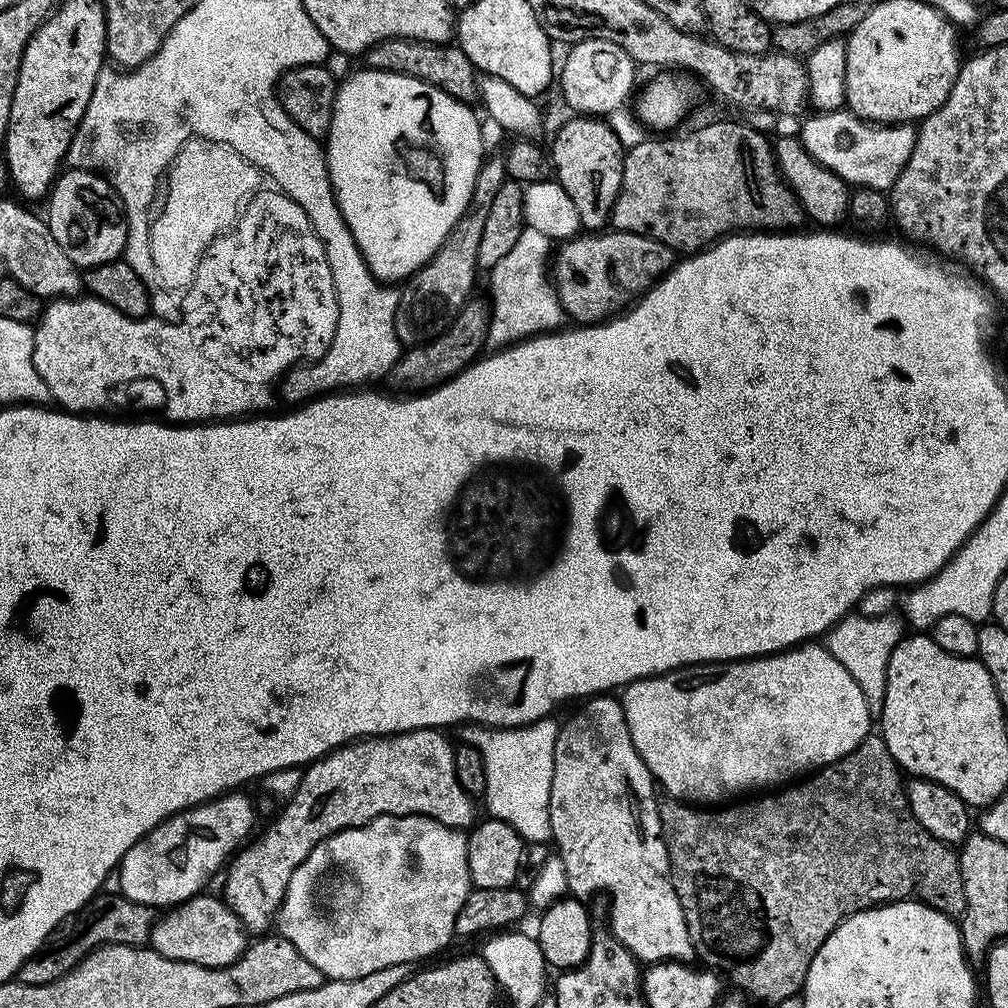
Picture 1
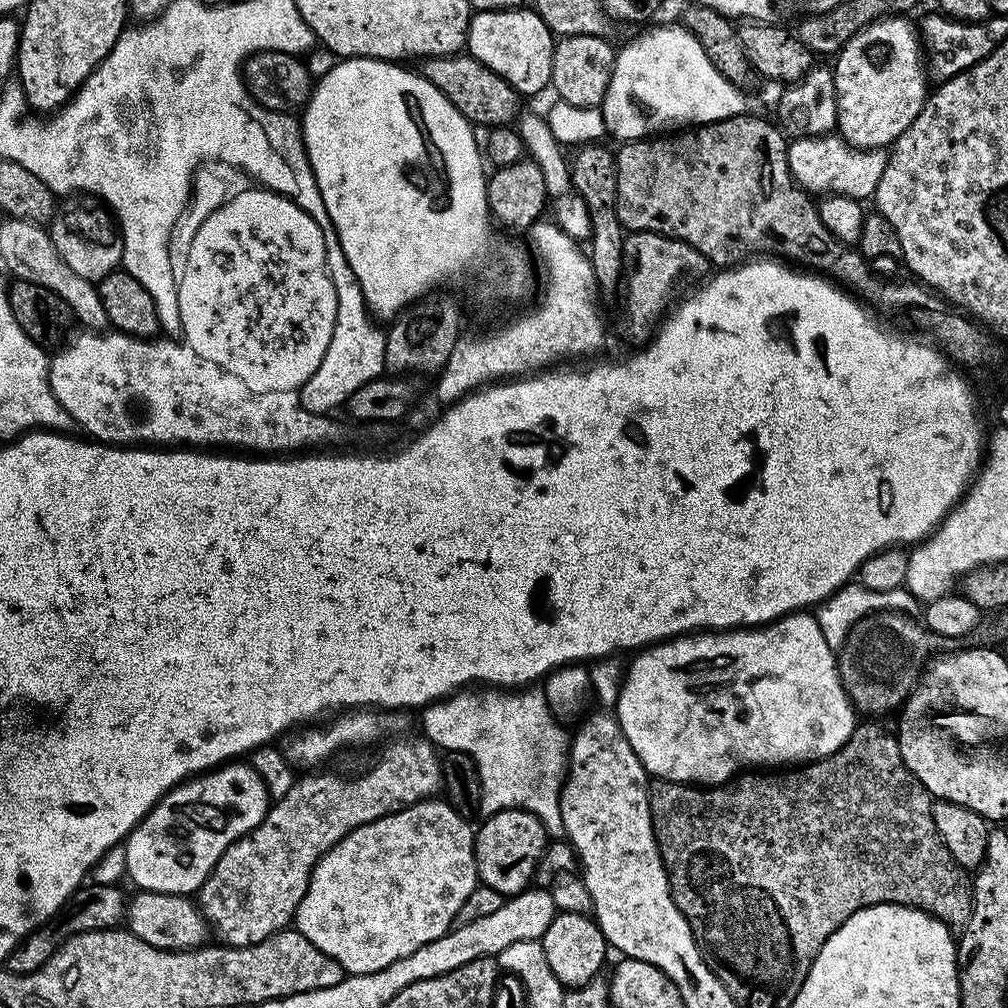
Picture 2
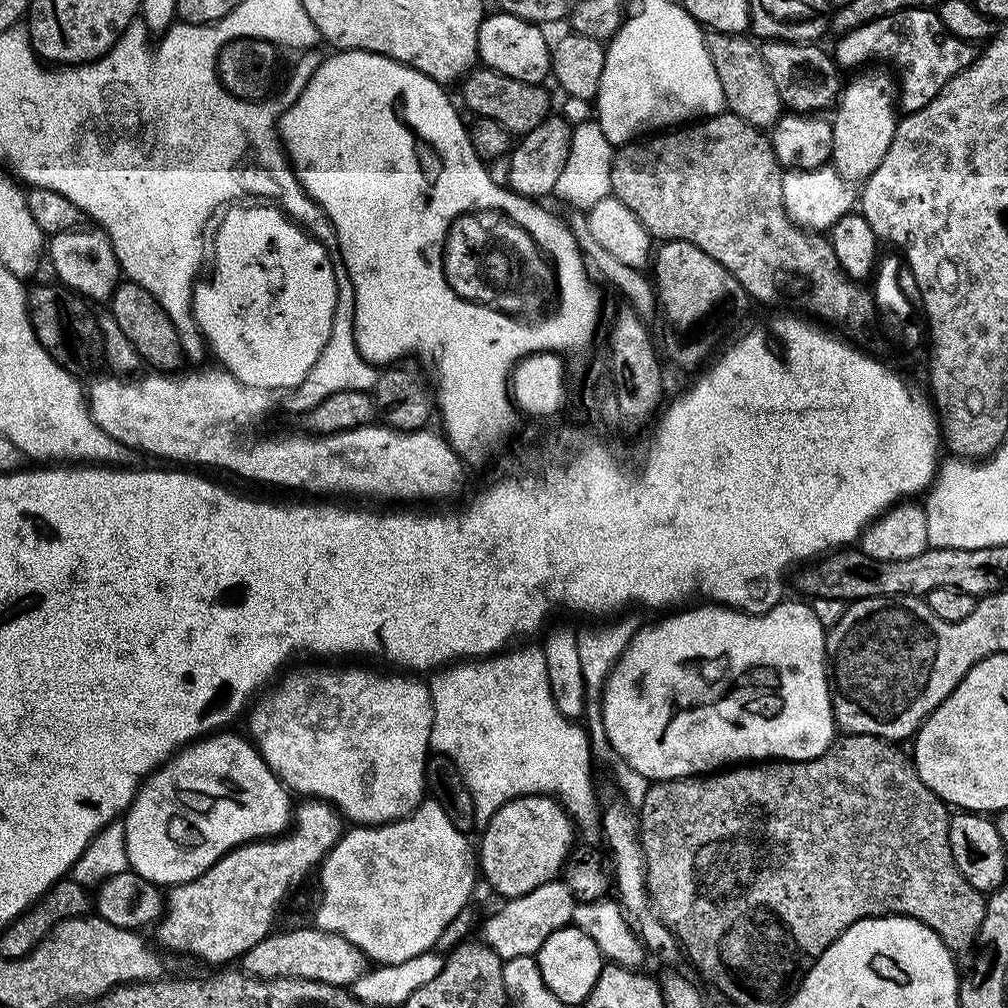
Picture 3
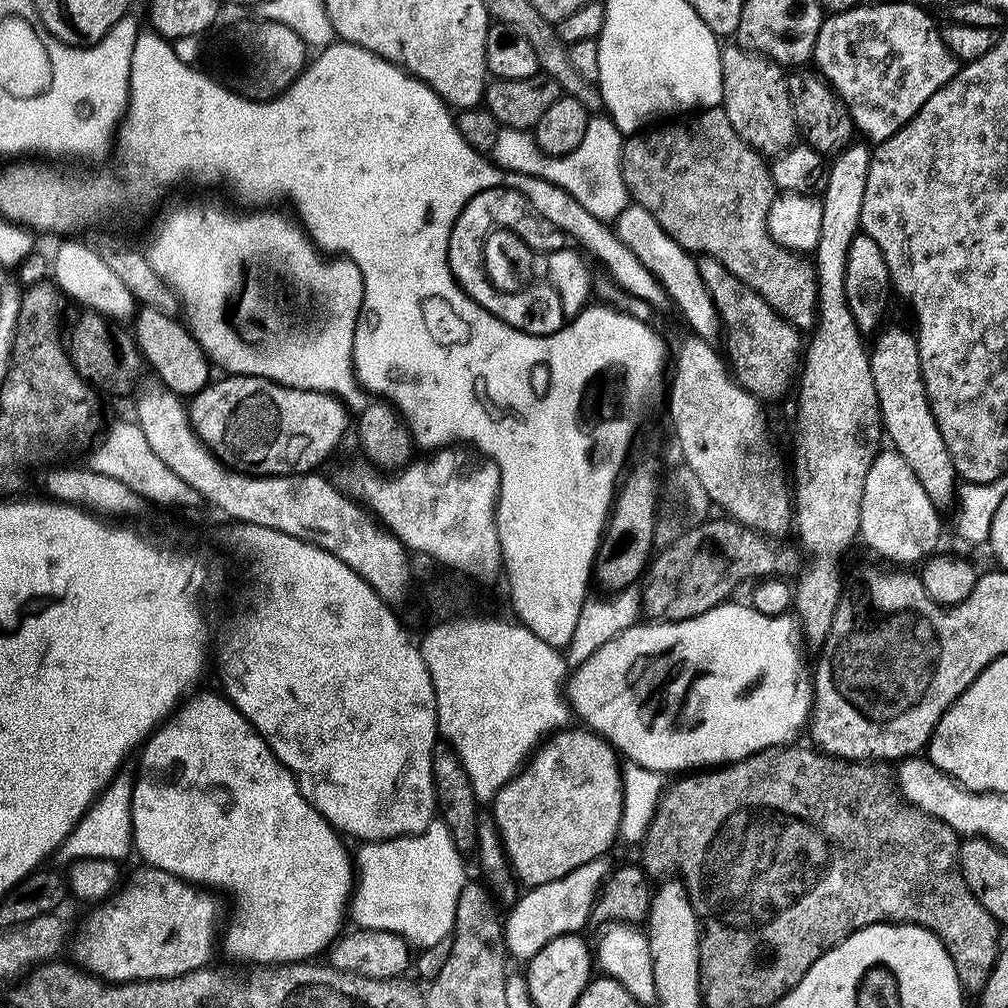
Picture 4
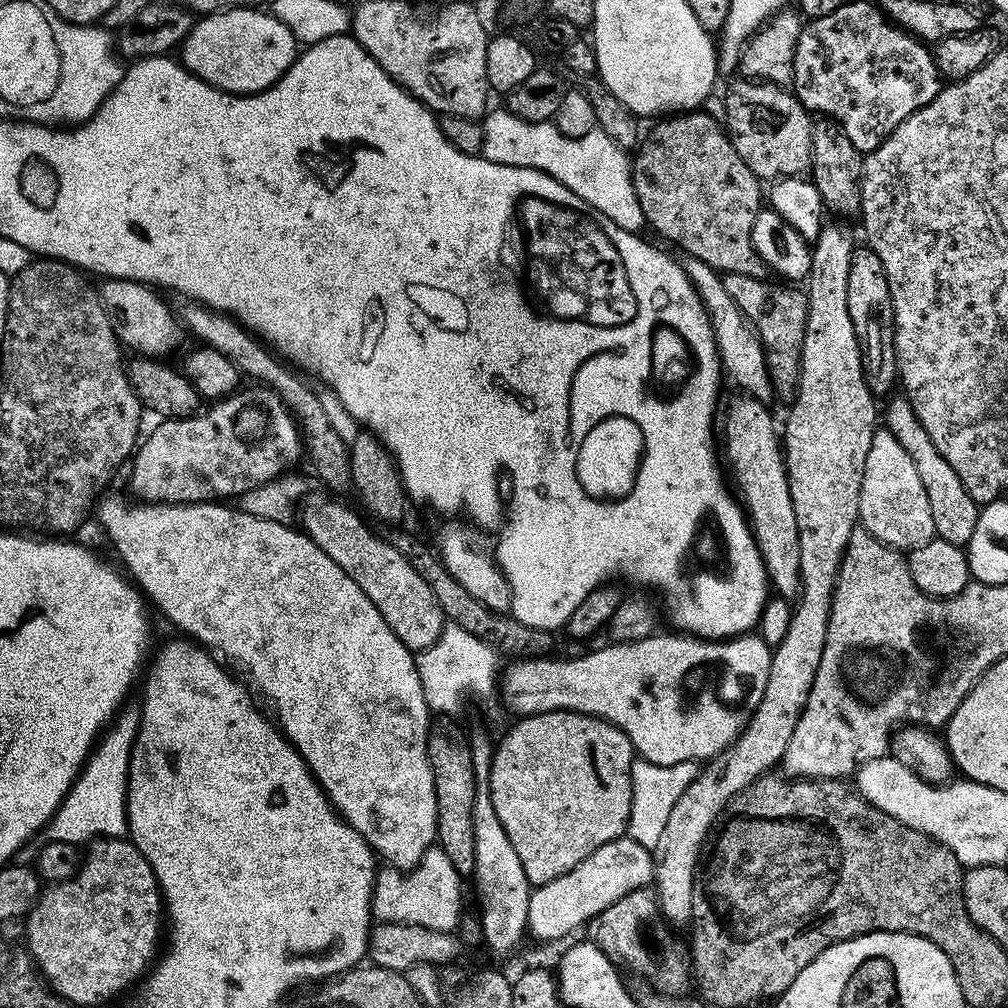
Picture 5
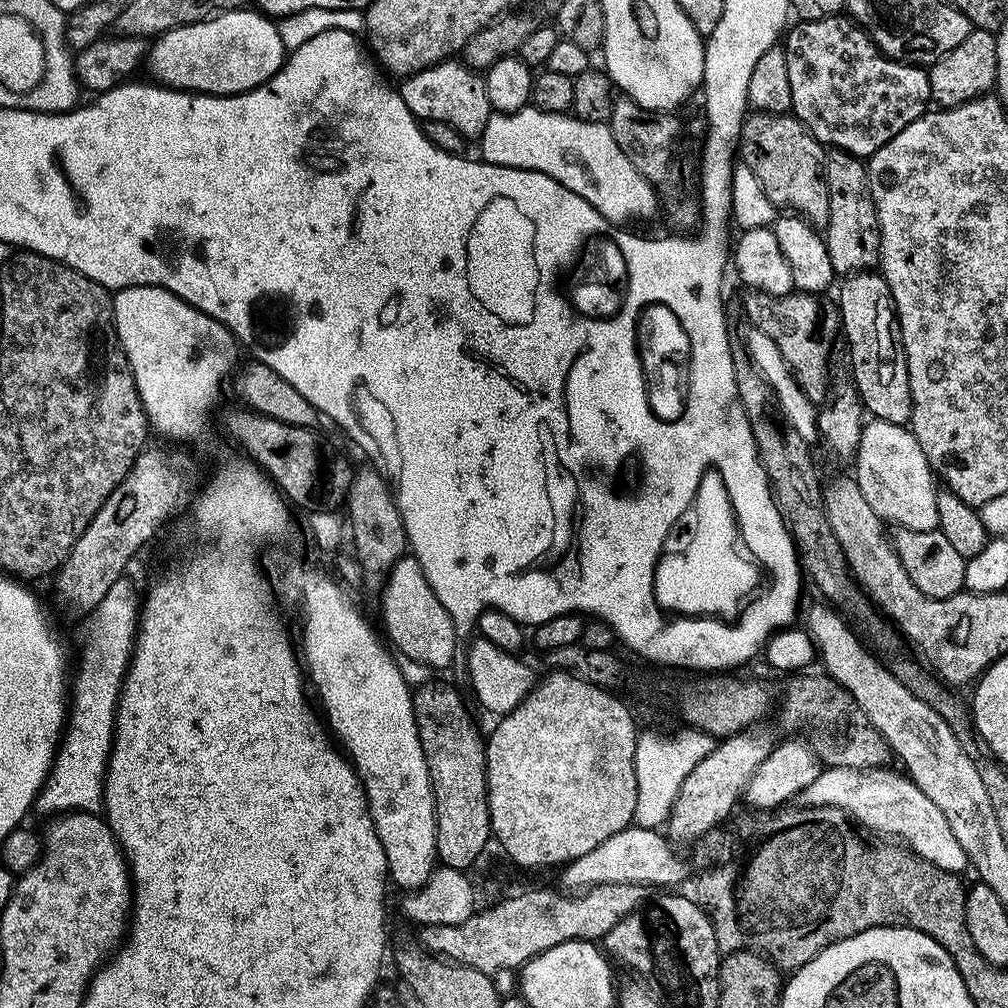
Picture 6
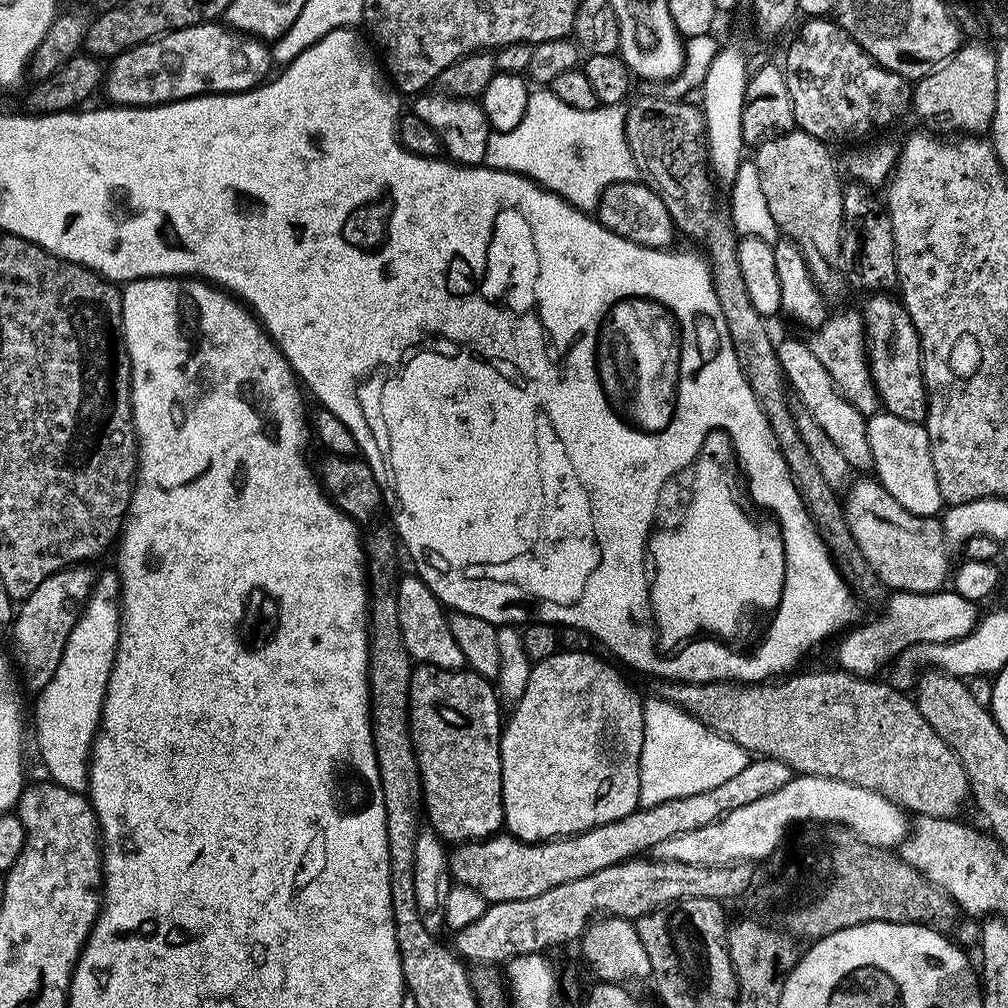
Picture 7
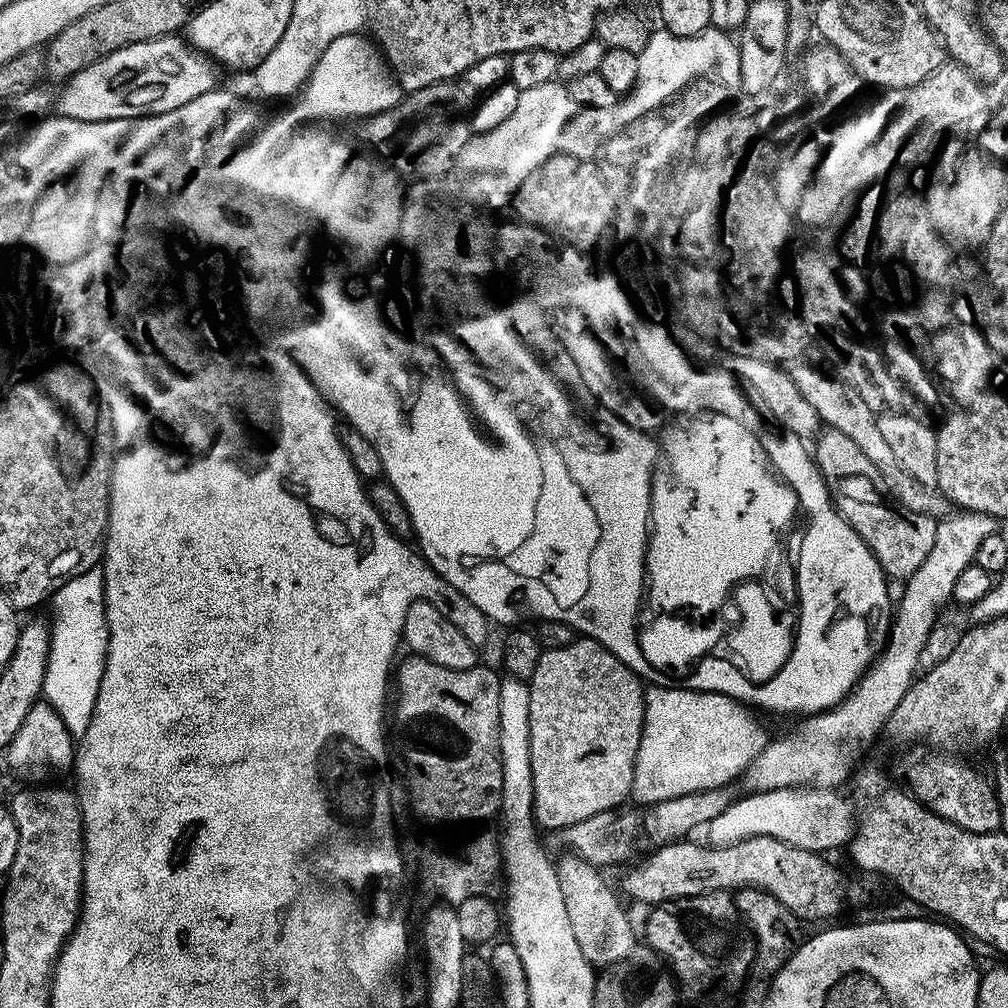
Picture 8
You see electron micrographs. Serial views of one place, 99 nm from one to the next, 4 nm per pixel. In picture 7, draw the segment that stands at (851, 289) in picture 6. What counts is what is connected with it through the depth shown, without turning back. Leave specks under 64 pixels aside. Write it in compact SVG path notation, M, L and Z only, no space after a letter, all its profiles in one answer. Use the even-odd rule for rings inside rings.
M872 294L867 298L869 299L868 305L862 308L862 317L868 345L868 369L883 411L894 414L894 418L906 418L906 422L923 424L924 417L928 414L928 391L924 389L924 363L920 353L918 330L914 330L914 322L910 318L910 314L895 295Z

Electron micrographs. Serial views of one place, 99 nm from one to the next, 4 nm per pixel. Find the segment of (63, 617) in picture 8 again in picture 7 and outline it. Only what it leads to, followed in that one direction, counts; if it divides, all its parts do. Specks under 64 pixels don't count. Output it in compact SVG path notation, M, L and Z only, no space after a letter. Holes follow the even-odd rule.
M100 572L96 577L96 585L88 595L84 613L78 618L74 630L70 630L70 638L66 642L66 650L62 650L62 662L58 662L58 670L54 678L38 693L36 700L36 744L40 747L40 760L48 771L47 779L66 790L84 792L88 787L88 766L92 759L92 743L96 740L96 732L100 728L100 715L106 698L106 690L110 682L110 670L116 661L116 647L120 637L120 573Z

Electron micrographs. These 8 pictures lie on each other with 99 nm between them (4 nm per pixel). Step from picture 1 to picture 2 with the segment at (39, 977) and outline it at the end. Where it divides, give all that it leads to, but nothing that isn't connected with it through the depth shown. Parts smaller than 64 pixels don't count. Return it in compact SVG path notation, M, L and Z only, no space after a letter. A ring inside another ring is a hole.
M85 883L77 888L67 904L47 920L41 928L35 928L30 935L21 940L18 947L9 954L6 961L7 971L14 974L30 974L38 970L63 944L72 936L77 936L90 930L117 927L126 916L126 895L120 888L112 884Z

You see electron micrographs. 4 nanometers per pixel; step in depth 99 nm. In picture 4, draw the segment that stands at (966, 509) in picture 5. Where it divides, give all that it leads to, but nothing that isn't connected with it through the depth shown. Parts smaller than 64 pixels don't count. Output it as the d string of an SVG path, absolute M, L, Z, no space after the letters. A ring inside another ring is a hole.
M885 325L876 338L869 360L875 393L878 394L882 430L893 443L893 449L906 459L906 464L922 484L932 504L938 510L950 508L958 492L958 477L946 442L930 410L916 335L900 326Z

